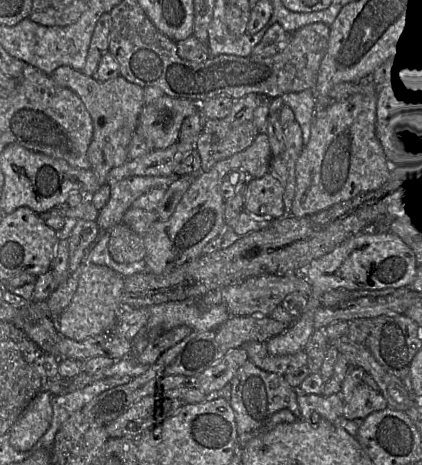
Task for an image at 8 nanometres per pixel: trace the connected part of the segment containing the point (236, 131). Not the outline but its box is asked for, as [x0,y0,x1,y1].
[196,119,259,171]

